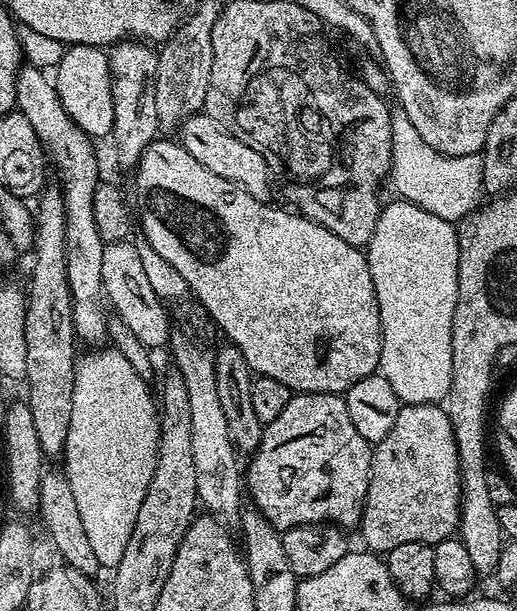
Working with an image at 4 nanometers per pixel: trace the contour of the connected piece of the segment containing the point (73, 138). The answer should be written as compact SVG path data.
M27 64L21 65L16 77L16 105L18 113L26 116L30 128L34 128L47 161L51 165L52 162L56 165L56 174L60 177L58 185L64 195L64 207L66 208L66 248L64 249L66 252L66 276L72 293L72 323L76 329L76 337L80 340L89 338L90 341L96 342L92 344L103 343L108 337L109 320L109 315L100 311L100 298L102 302L104 294L102 252L106 244L102 240L102 236L98 236L98 228L94 224L94 192L102 181L102 175L100 175L100 166L96 163L96 150L92 147L95 146L93 139L89 138L86 132L82 132L82 128L78 128L78 124L74 124L74 120L70 120L66 108L62 108L62 100L56 94L55 85L43 70Z

